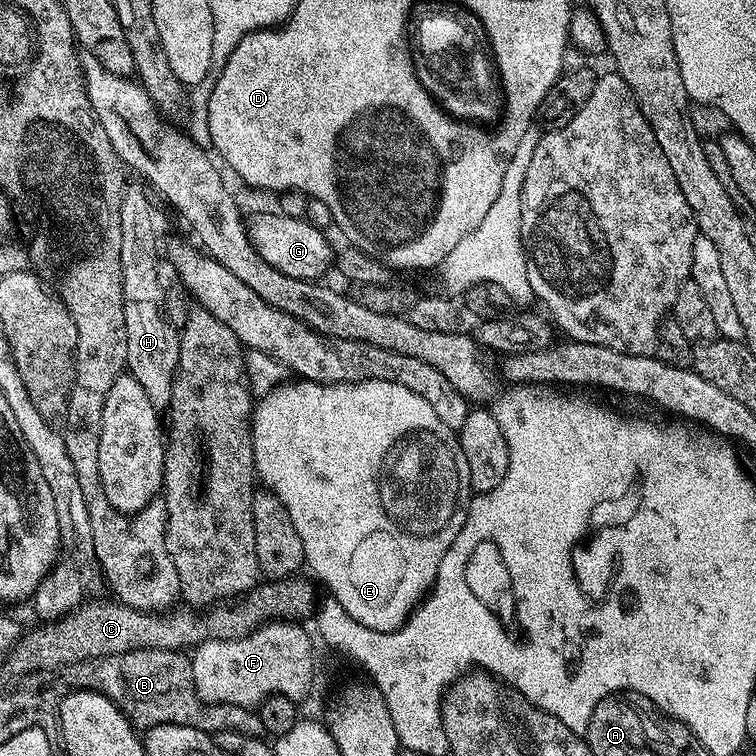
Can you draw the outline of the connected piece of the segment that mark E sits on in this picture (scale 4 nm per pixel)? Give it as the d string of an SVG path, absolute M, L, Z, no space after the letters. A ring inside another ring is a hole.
M297 379L265 391L264 396L255 401L252 410L250 427L252 430L252 453L256 474L265 489L271 490L286 506L286 514L290 514L290 522L294 522L294 530L298 530L298 538L302 538L304 562L307 571L312 571L321 585L329 588L331 599L336 600L364 627L380 632L394 632L407 622L409 616L431 591L436 581L438 566L442 566L442 558L446 558L446 550L458 538L462 526L466 522L468 507L474 495L470 482L470 466L466 466L466 454L460 449L459 435L446 426L434 414L434 406L426 402L426 398L418 398L414 390L406 390L406 386L398 386L396 382L381 380L364 380L358 384L316 384L313 380Z

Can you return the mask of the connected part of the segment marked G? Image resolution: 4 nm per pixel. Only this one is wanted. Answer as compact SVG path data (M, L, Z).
M256 216L249 219L246 224L248 236L252 240L253 246L258 250L274 270L286 274L295 280L306 280L316 282L327 268L331 269L334 264L334 248L321 229L308 223L304 218L295 216Z

